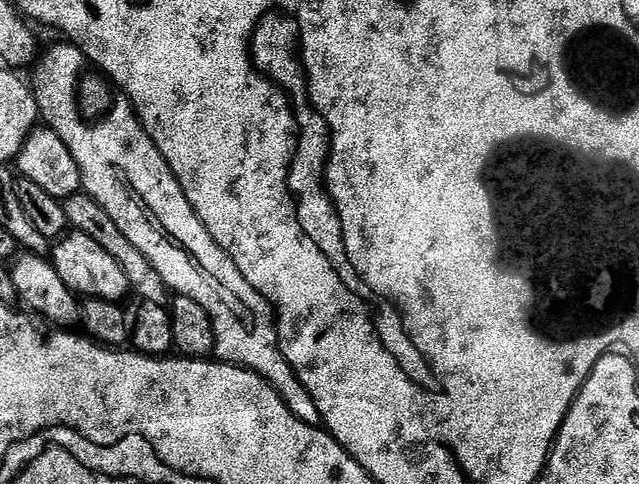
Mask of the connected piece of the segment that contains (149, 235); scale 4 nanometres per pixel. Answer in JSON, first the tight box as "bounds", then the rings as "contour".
{"bounds":[32,45,322,426],"contour":[[[65,45],[52,47],[46,55],[43,53],[33,63],[32,89],[41,121],[49,130],[56,132],[56,136],[60,136],[64,144],[68,144],[68,152],[72,152],[72,160],[76,160],[80,168],[82,190],[90,194],[92,200],[96,200],[96,204],[100,204],[100,208],[104,208],[104,212],[112,216],[112,220],[116,220],[116,228],[120,228],[120,232],[124,232],[124,236],[128,236],[128,240],[132,240],[132,244],[140,248],[140,252],[146,257],[148,264],[156,268],[166,287],[175,295],[183,294],[196,300],[196,304],[200,304],[200,308],[208,312],[214,329],[214,354],[221,361],[242,366],[253,374],[260,375],[270,383],[270,387],[279,394],[297,418],[313,426],[322,426],[320,408],[316,408],[316,400],[312,400],[308,388],[300,384],[296,372],[290,367],[288,360],[284,360],[282,350],[278,346],[276,315],[270,303],[254,291],[252,284],[244,280],[244,276],[238,271],[233,260],[222,251],[220,244],[212,240],[208,228],[204,228],[192,204],[188,204],[188,196],[184,196],[172,168],[168,168],[164,156],[160,156],[156,144],[150,139],[148,132],[144,132],[133,104],[125,96],[118,96],[113,99],[103,117],[91,122],[83,119],[78,109],[78,93],[84,59],[77,46]]]}

